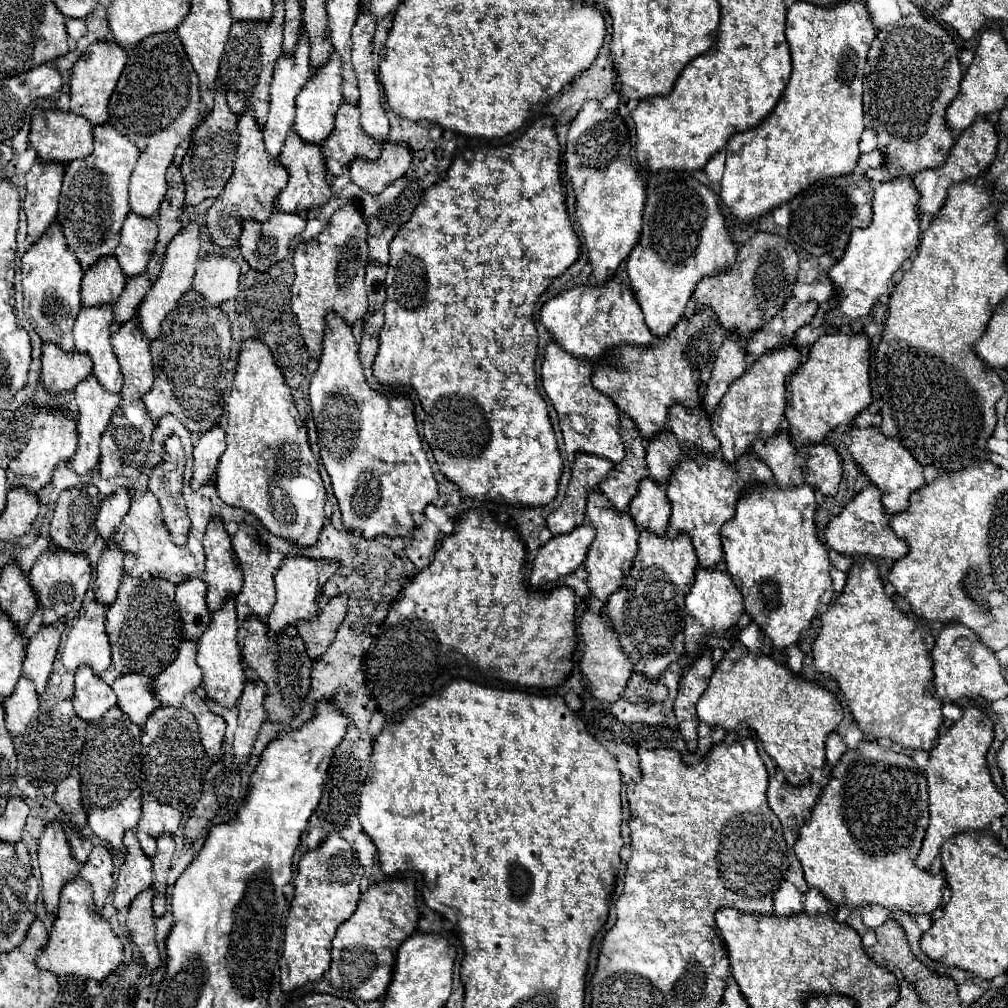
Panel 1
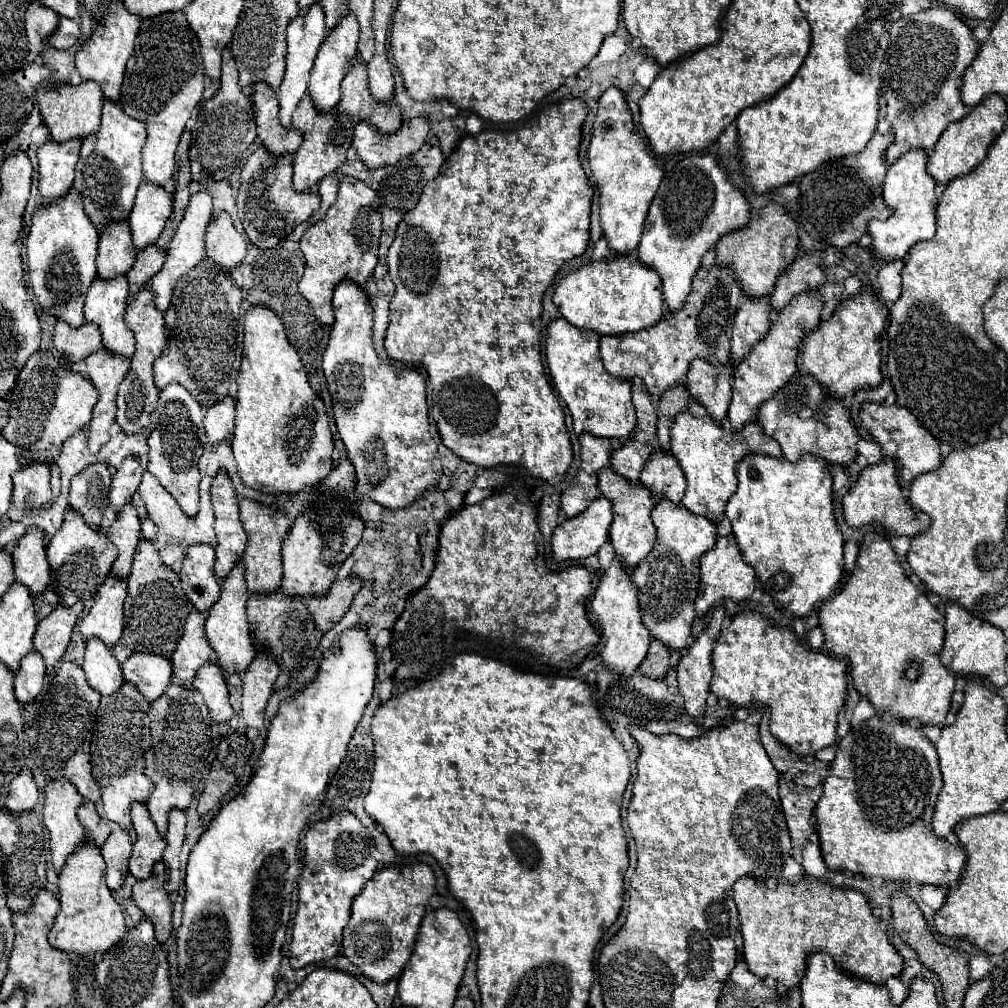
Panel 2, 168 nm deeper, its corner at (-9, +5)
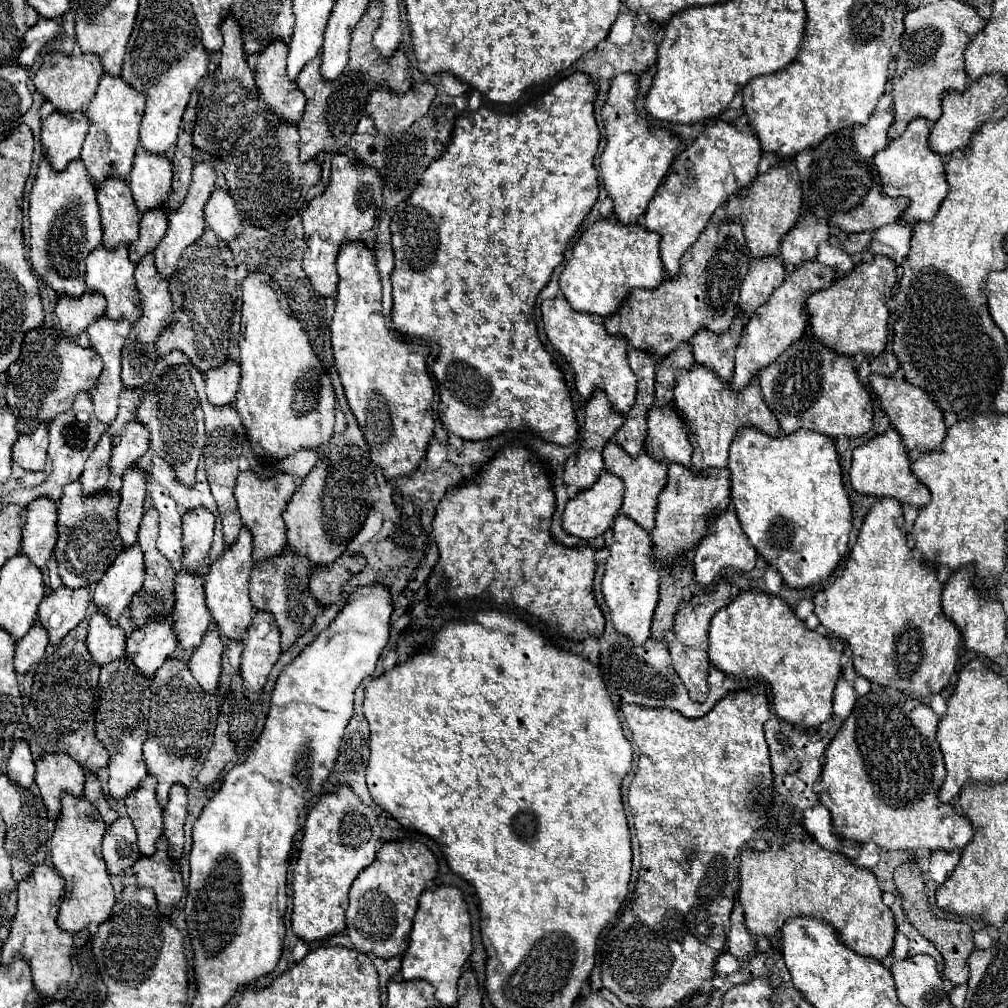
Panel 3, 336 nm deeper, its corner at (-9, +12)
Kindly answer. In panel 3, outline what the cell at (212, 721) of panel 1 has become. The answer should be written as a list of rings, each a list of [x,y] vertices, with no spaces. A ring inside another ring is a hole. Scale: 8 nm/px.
[[[216,630],[208,632],[204,644],[192,652],[188,668],[198,684],[208,694],[216,694],[220,690],[220,674],[222,674],[222,640]]]

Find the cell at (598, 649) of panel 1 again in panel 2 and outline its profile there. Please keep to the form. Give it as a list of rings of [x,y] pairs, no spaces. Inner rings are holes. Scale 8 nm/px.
[[[616,555],[610,563],[610,567],[604,571],[602,581],[596,589],[596,595],[592,599],[592,613],[596,615],[600,623],[600,631],[606,637],[606,647],[600,653],[606,667],[612,671],[622,673],[624,677],[632,675],[636,667],[642,663],[642,659],[648,653],[650,645],[650,633],[642,623],[642,611],[638,603],[638,587],[630,579],[630,571],[624,567],[622,559]]]

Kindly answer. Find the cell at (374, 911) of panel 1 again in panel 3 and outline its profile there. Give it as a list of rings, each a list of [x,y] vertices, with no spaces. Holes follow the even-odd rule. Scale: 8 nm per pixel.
[[[416,840],[386,842],[378,850],[374,864],[368,866],[364,872],[360,872],[350,888],[350,906],[346,910],[346,932],[352,940],[352,946],[364,954],[374,954],[378,958],[392,958],[404,954],[412,932],[412,920],[418,910],[418,898],[426,890],[428,882],[434,880],[436,870],[438,870],[436,856],[422,842]]]

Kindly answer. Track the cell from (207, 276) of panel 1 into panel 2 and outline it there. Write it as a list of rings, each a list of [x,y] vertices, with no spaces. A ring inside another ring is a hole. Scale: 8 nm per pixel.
[[[220,213],[212,219],[206,231],[206,255],[216,261],[224,271],[232,271],[246,255],[246,241],[232,225],[228,213]]]

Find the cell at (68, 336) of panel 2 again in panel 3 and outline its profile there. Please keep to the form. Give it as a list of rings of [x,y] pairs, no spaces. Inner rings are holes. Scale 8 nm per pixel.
[[[86,292],[80,300],[72,300],[70,296],[60,296],[56,304],[56,316],[60,320],[62,334],[66,338],[76,338],[86,328],[104,316],[104,298],[92,296]]]

